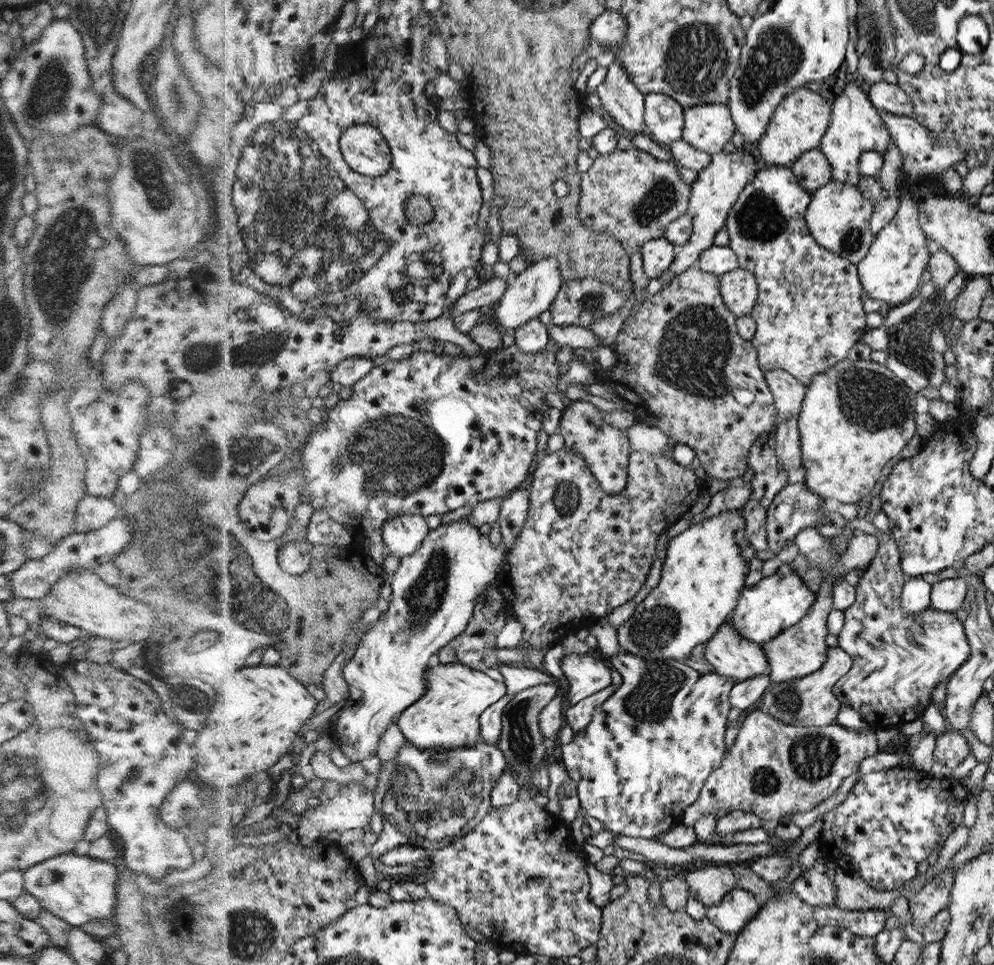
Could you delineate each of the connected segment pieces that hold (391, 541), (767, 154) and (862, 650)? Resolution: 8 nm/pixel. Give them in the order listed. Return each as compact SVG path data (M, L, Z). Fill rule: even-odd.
M398 515L387 520L383 538L387 551L401 559L419 551L431 532L425 516Z
M806 86L792 90L774 112L756 152L770 165L784 166L788 162L794 163L805 152L819 148L823 136L831 126L831 119L830 104L820 94Z
M892 537L880 540L878 550L870 561L862 578L855 586L855 601L843 612L844 625L837 634L837 646L850 653L853 667L836 684L834 694L844 706L854 709L874 732L903 726L916 720L926 706L930 705L930 694L942 681L951 679L971 656L971 645L962 622L939 609L928 608L920 614L907 615L902 608L902 586L913 576L903 572L899 545Z

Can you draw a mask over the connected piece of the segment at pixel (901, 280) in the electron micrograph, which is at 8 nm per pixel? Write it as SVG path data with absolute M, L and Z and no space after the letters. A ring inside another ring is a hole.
M903 196L899 202L898 213L886 228L882 228L876 234L875 244L872 244L871 252L859 264L859 278L863 287L867 289L866 294L870 298L880 300L886 308L897 306L908 302L908 298L916 292L916 286L921 286L922 272L926 270L926 264L931 264L930 250L926 246L926 236L918 226L918 204L909 196Z

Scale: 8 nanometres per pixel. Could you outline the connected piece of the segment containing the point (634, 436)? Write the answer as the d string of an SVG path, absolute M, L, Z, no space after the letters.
M636 422L624 432L631 440L633 450L649 452L650 454L665 454L669 446L669 436L661 428Z

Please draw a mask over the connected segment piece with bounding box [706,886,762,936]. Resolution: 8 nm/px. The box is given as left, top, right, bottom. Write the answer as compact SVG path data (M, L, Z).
M739 886L730 891L717 905L707 908L707 919L725 933L738 936L746 924L758 915L762 904L753 893Z

